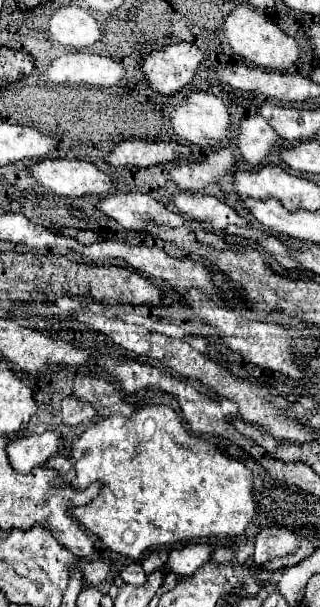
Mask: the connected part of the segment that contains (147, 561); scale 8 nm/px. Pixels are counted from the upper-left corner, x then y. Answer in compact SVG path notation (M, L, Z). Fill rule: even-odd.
M154 551L154 553L150 553L150 555L146 555L146 557L142 559L142 569L144 569L146 575L152 575L154 571L164 569L164 561L162 561L160 555Z

